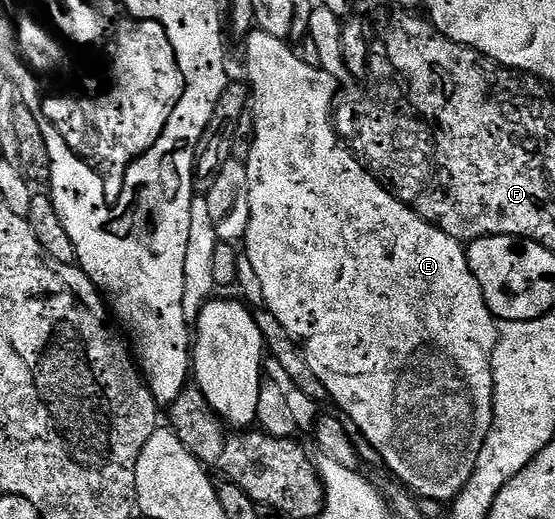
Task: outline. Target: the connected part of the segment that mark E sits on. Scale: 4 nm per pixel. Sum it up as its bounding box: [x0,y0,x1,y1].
[244,30,498,500]

